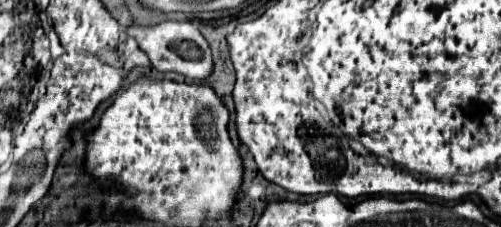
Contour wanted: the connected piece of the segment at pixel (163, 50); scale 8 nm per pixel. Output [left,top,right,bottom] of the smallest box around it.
[127,21,213,79]

